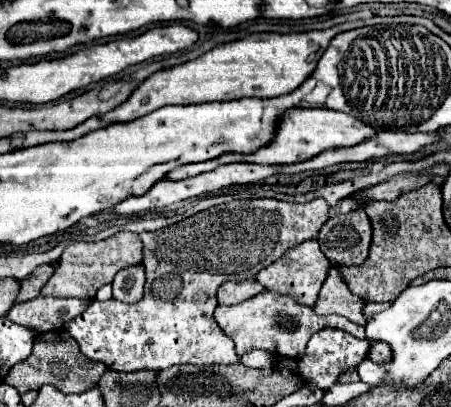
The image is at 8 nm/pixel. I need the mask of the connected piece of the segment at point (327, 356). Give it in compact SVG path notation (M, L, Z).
M337 328L319 330L309 340L303 358L299 360L299 374L307 384L315 384L319 388L329 388L329 386L333 386L337 382L337 378L341 374L345 374L345 370L359 366L359 362L367 358L369 346L371 344L367 340L353 338L351 334L347 334L343 330L337 330Z

